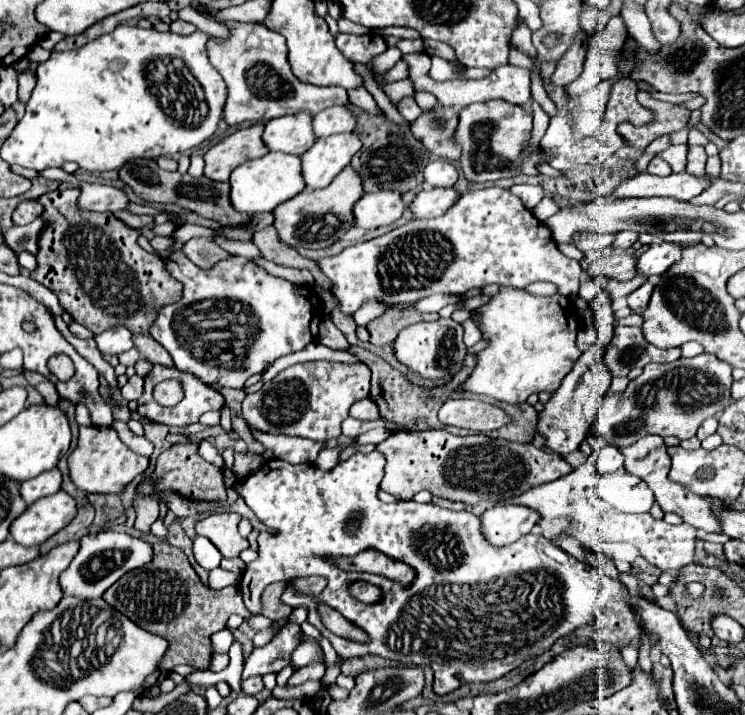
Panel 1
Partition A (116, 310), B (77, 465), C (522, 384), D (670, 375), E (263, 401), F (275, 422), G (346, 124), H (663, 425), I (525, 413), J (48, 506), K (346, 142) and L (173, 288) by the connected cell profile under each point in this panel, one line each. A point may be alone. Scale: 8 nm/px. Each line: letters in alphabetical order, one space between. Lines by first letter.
A L
B
C
D H
E F
G
I
J
K

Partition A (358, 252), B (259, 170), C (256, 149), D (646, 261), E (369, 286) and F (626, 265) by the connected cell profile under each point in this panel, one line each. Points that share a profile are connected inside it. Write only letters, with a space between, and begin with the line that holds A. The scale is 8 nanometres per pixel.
A E
B
C
D
F

